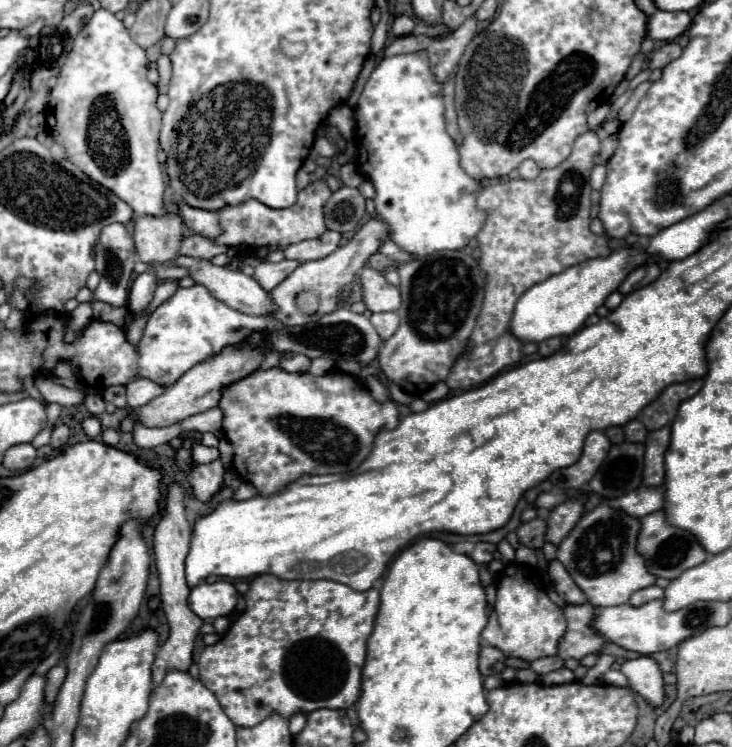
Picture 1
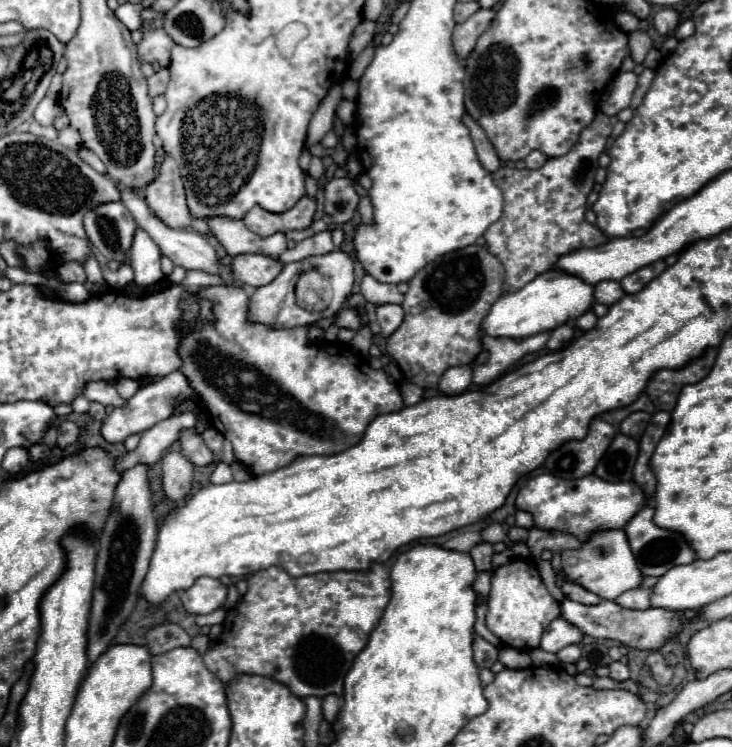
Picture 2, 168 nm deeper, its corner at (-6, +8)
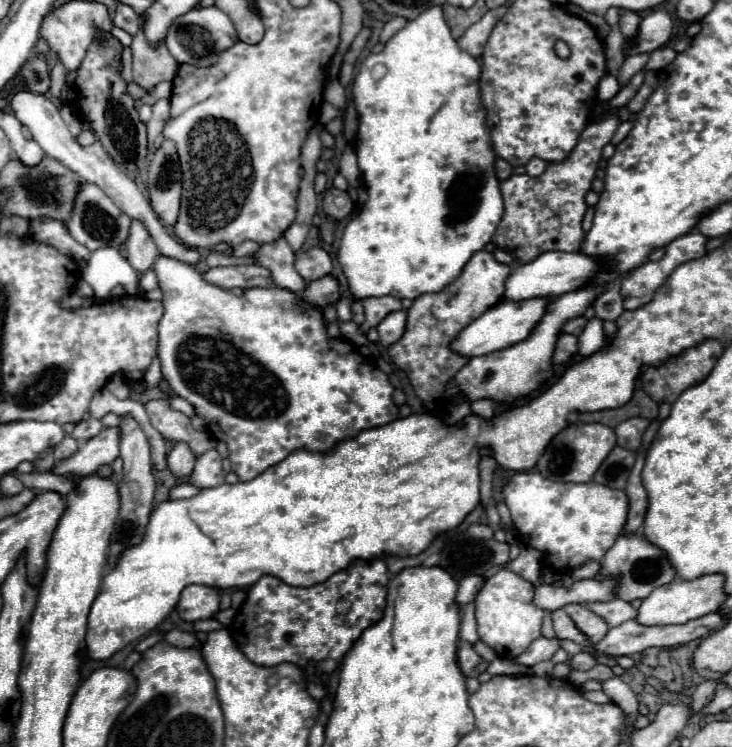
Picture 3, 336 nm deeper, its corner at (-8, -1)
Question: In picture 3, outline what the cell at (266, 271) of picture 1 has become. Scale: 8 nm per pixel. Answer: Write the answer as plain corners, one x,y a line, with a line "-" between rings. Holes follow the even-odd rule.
236,265
236,267
214,267
202,275
208,283
222,289
252,289
252,287
272,287
272,275
260,265

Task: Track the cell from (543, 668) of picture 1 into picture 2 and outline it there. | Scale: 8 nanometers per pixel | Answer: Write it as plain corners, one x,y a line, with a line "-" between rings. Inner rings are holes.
572,644
572,646
562,648
556,656
560,658
560,662
570,662
570,664
576,664
576,662
580,660
580,656
582,656
582,648
580,648
578,644

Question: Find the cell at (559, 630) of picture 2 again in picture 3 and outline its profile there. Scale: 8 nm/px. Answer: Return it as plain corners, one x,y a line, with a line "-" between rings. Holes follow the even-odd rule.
540,637
536,639
536,643
532,643
532,647
528,647
528,651
524,651
524,655
516,657
518,663
526,665
526,667
532,667
540,661
550,661
552,655
560,649
560,639
548,639
548,637

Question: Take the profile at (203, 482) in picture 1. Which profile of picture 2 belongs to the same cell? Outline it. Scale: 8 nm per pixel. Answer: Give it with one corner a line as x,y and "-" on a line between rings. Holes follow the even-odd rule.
188,428
188,430
180,432
180,448
182,448
182,454
192,464
196,464
196,466
212,464
212,452
206,448
202,436
194,428

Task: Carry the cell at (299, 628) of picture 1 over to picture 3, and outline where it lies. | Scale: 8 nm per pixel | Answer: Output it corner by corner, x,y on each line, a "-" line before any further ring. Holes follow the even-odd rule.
358,559
348,569
338,571
324,583
312,587
292,587
272,575
264,575
258,579
258,583
254,583
248,589
248,597
244,605
238,609
234,621
228,625
228,631
236,641
238,649
254,665
276,667
280,663
292,663
306,671
306,665
314,661
316,677
322,677
334,673
342,665
346,653
352,649
356,639
360,639
360,635
368,627
376,625
382,619
386,607
386,593
388,593
388,571
384,559
368,559
368,561
-
342,603
348,603
344,611
340,609

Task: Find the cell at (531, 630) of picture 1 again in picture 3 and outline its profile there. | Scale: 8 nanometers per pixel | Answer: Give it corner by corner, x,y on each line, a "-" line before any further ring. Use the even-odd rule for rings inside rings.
500,569
496,575
486,579
484,587
476,595
478,635
500,657
516,659
522,655
530,643
542,635
542,617
544,611
534,603
534,585
510,569

